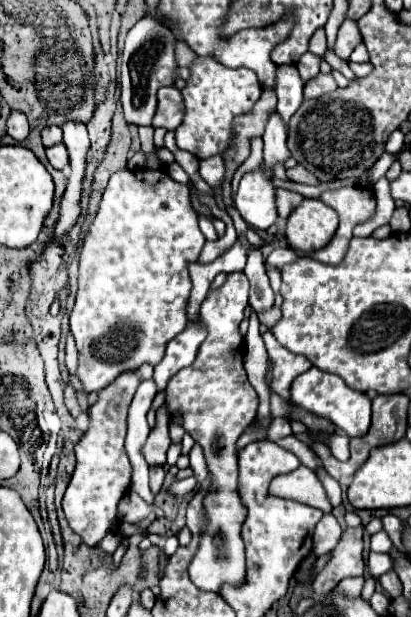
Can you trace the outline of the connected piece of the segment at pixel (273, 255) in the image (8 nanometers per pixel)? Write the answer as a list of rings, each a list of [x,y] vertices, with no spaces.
[[[277,247],[277,249],[273,249],[273,251],[269,253],[269,257],[265,259],[265,267],[267,267],[267,269],[271,269],[271,267],[283,269],[283,265],[293,263],[293,261],[297,261],[297,259],[299,259],[299,257],[297,257],[297,253],[295,253],[291,247]]]

